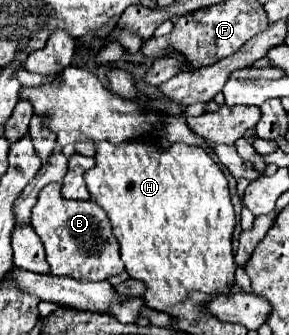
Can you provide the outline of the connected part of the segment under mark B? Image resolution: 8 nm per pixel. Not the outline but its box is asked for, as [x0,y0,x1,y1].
[31,182,125,282]

